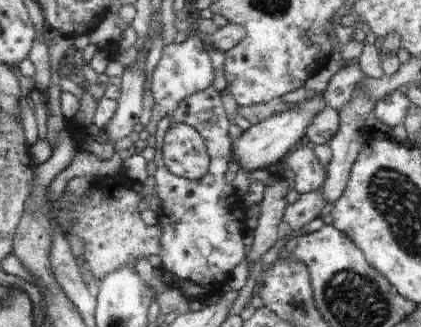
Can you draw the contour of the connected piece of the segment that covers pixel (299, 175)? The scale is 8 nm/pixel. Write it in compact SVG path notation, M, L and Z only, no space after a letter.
M301 146L283 159L294 173L294 189L299 194L317 190L324 185L327 178L325 167L319 163L319 157L309 147Z

